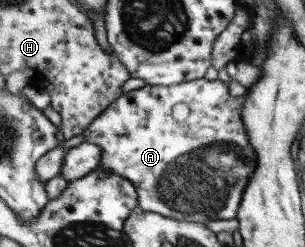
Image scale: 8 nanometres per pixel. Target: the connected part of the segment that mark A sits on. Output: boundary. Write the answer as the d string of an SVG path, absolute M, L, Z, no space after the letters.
M206 78L193 79L177 83L171 86L150 86L146 85L140 89L136 89L126 94L122 94L116 101L113 101L98 115L97 119L82 131L84 141L96 143L100 146L100 165L96 170L104 170L104 172L112 172L113 175L120 175L121 178L128 179L132 185L136 187L138 202L141 211L148 211L171 219L187 220L188 222L208 223L212 220L232 220L237 218L237 212L241 203L242 195L248 186L250 177L256 169L256 150L250 144L250 138L244 130L244 122L242 122L242 107L246 101L245 92L243 95L234 97L228 90L228 84L217 78L216 80L208 80Z

